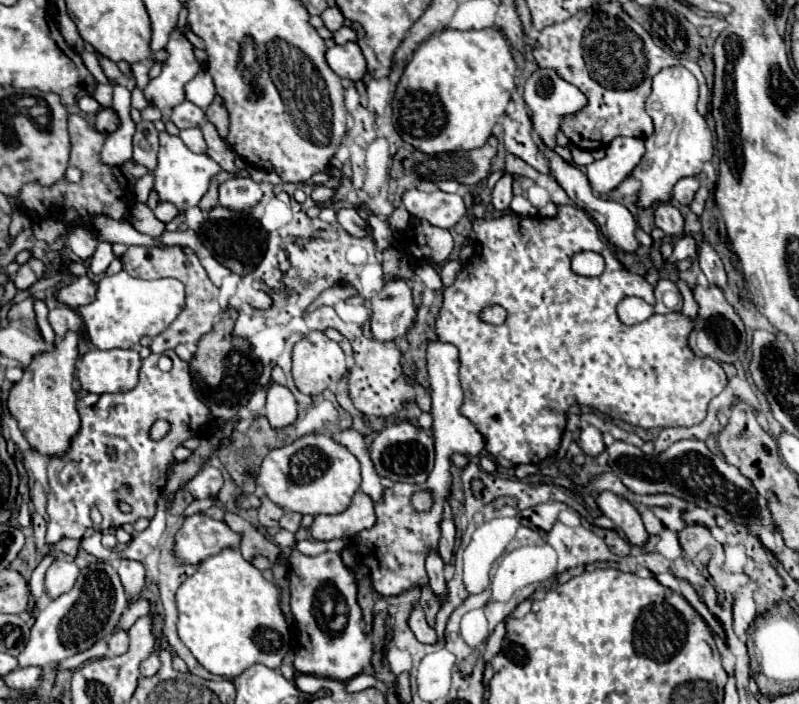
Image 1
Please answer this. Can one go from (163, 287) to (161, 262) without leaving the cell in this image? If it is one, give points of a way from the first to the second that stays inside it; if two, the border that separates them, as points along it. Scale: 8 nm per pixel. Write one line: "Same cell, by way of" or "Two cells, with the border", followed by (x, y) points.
Two cells, with the border (124, 269), (134, 278), (155, 280), (170, 277), (180, 280), (185, 286), (184, 311), (170, 324), (167, 330), (158, 334), (158, 336), (151, 337)

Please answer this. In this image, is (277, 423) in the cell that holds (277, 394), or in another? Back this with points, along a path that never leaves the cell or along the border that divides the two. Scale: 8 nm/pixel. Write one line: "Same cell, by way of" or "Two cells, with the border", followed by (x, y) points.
Same cell, by way of (279, 409)

